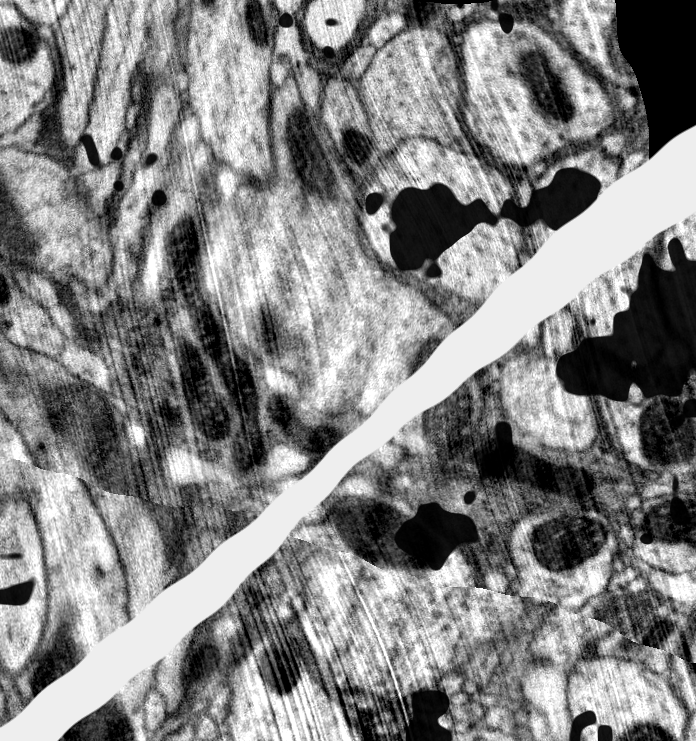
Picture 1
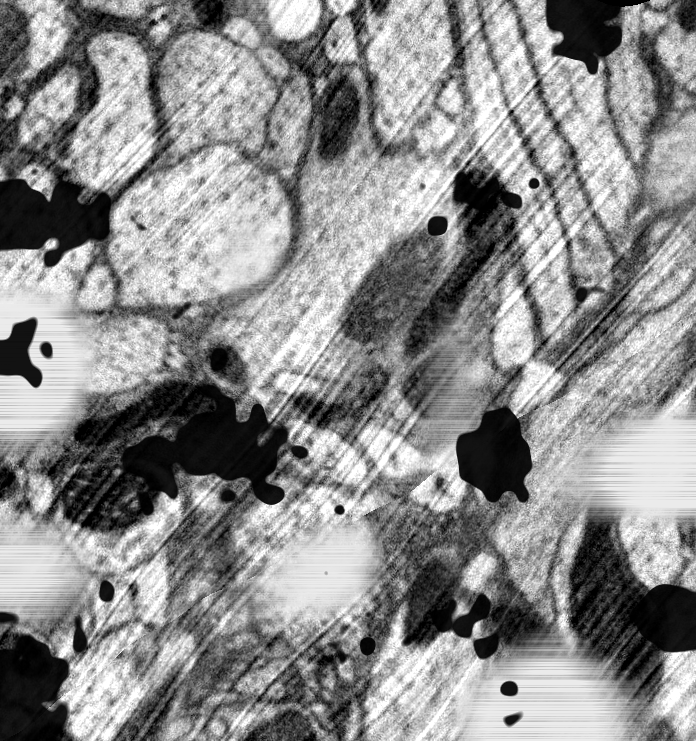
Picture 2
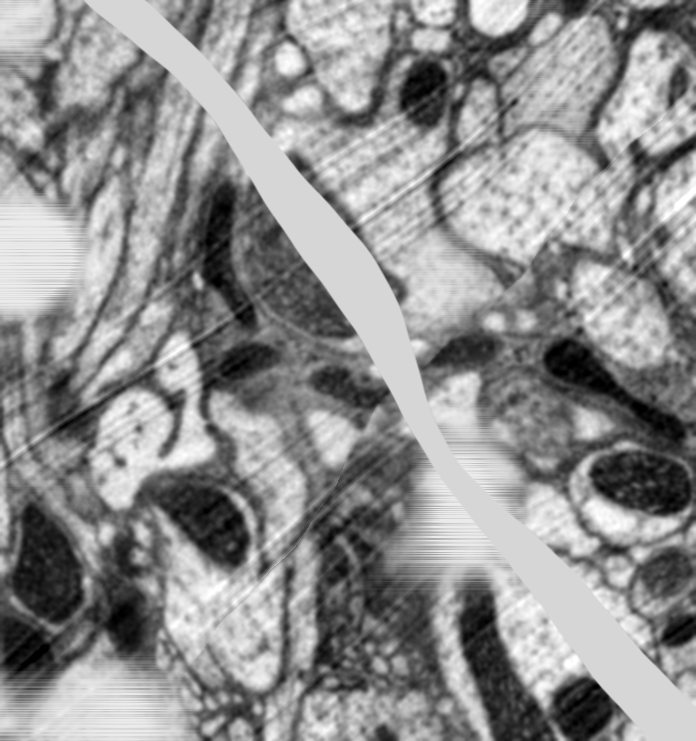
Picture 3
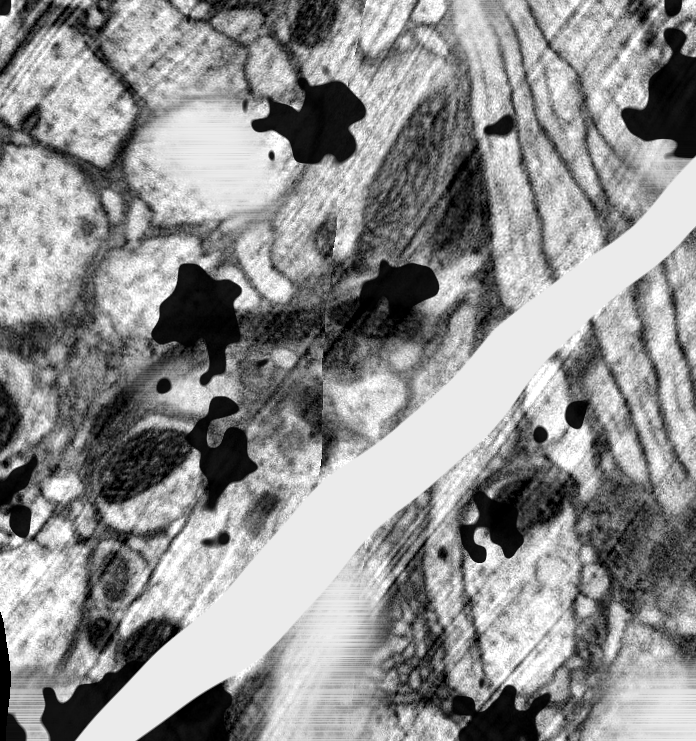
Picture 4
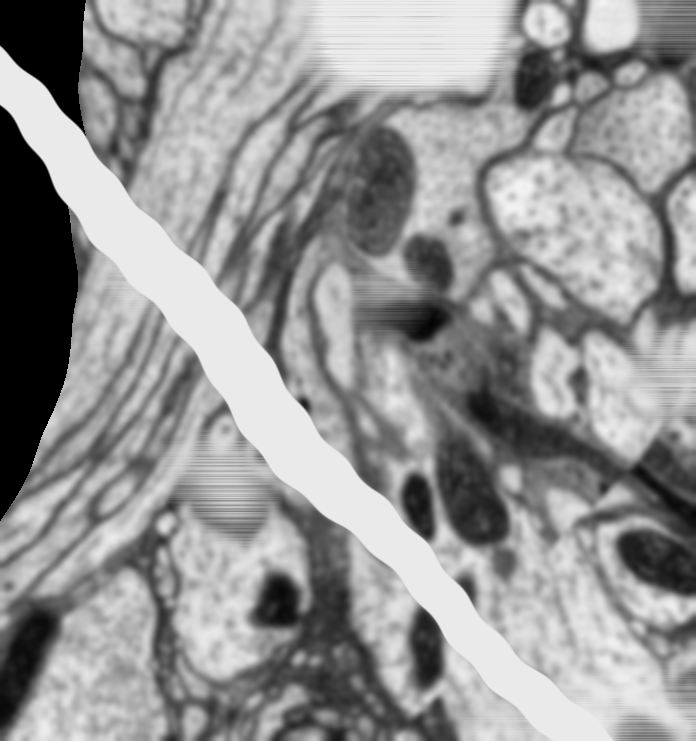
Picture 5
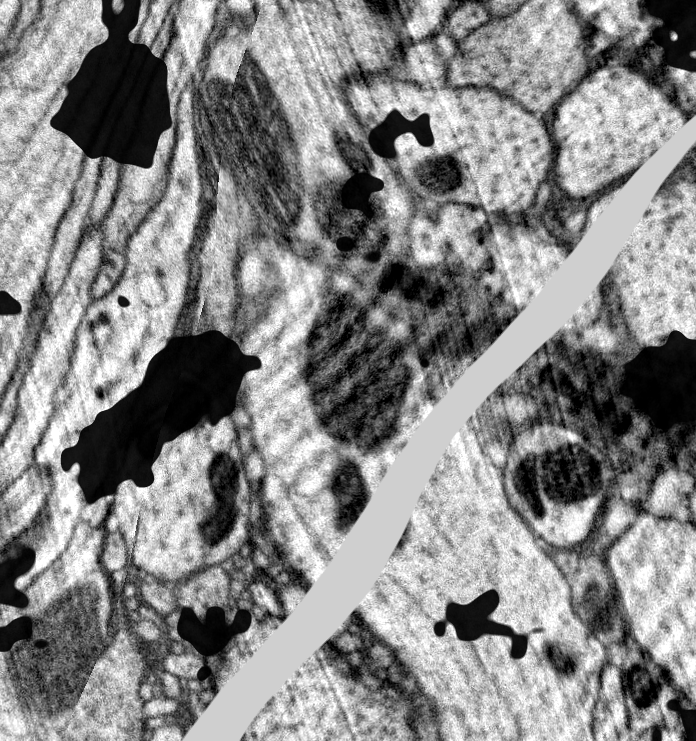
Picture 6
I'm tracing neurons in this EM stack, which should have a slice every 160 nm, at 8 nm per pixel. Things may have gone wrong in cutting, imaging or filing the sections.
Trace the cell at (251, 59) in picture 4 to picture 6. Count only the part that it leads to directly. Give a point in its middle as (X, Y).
(424, 64)

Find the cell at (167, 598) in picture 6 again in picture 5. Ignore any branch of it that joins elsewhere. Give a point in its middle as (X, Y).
(198, 688)

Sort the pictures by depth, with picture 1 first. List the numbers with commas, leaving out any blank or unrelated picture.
1, 2, 3, 4, 5, 6

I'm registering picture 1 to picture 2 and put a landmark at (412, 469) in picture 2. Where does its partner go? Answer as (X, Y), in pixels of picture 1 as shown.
(230, 483)

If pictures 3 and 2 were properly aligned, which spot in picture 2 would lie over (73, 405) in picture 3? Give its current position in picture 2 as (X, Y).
(572, 429)

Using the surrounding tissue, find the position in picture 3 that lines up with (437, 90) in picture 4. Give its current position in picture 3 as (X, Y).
(283, 127)

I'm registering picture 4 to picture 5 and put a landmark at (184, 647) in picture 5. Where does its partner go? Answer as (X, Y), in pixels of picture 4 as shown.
(574, 649)

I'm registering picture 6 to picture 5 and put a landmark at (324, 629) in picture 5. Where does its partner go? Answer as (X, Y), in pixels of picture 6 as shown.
(270, 532)

